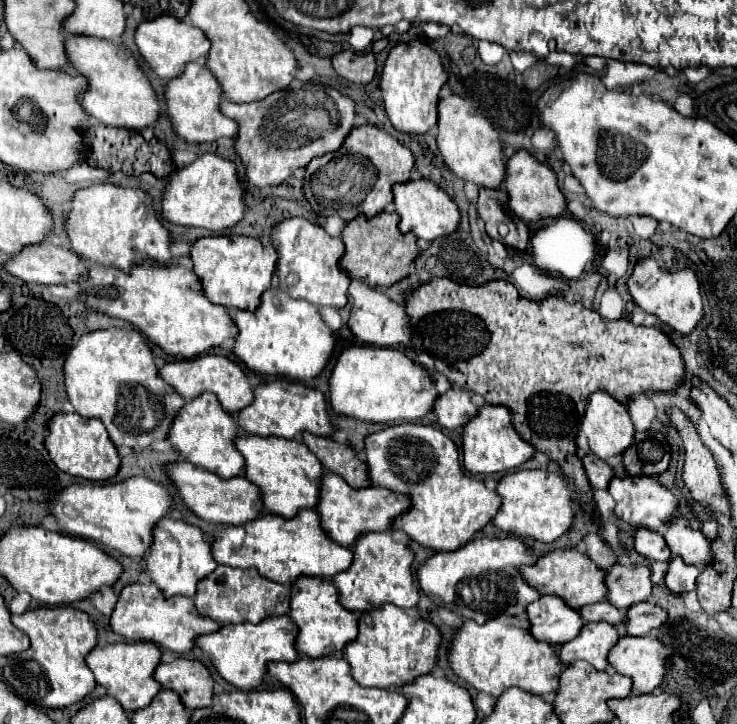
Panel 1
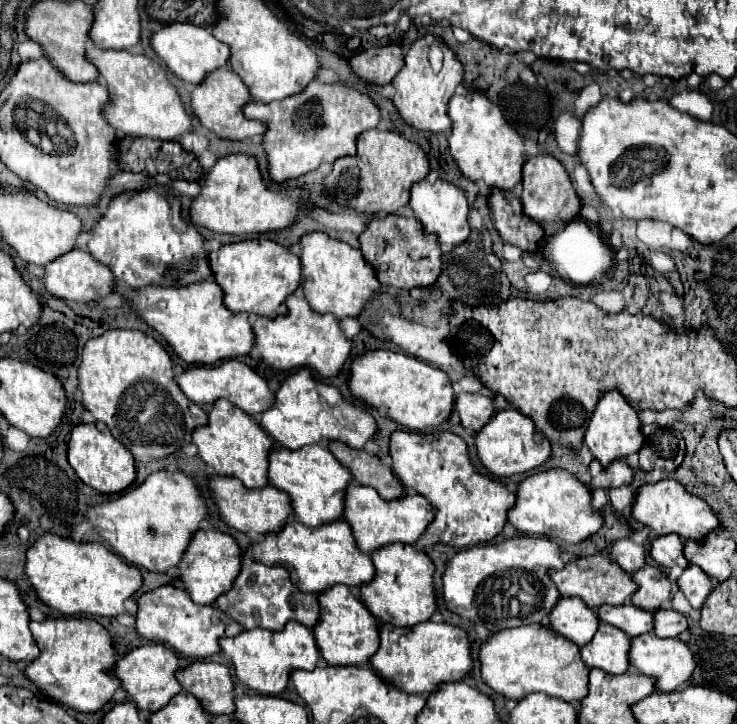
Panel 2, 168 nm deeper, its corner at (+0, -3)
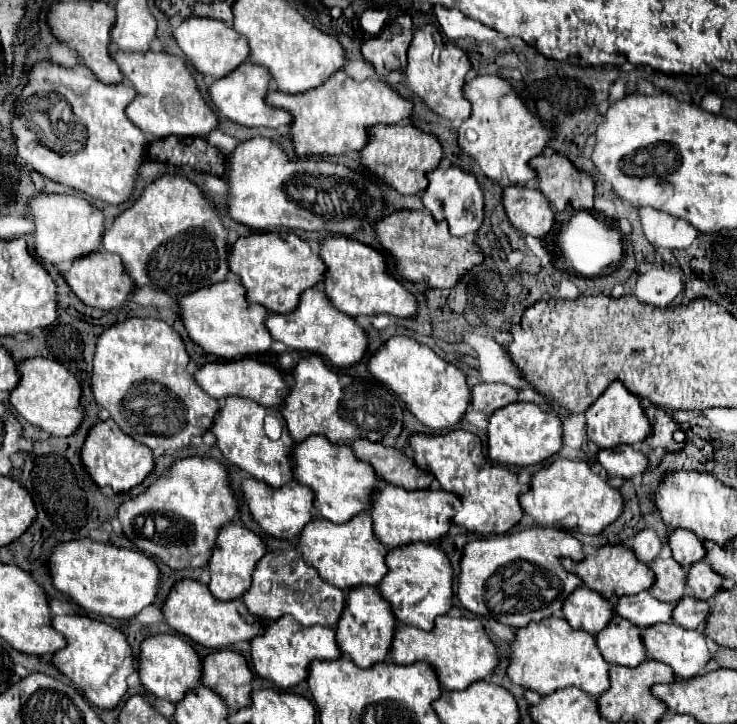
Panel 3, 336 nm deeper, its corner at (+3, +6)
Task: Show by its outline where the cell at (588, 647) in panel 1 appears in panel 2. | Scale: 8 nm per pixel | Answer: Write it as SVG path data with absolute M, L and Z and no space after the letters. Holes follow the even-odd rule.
M602 622L596 636L586 646L582 646L580 654L590 668L600 668L608 674L624 674L630 668L628 650L628 634L616 630L616 626L608 626Z

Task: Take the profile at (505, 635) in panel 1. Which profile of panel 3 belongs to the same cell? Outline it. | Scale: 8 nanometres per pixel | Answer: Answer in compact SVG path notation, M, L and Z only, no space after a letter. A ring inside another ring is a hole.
M549 617L541 623L529 623L527 627L517 629L509 647L511 653L507 677L523 689L547 695L573 685L593 697L599 697L601 691L609 687L609 665L599 653L595 637L585 631L571 629L569 623L561 617Z

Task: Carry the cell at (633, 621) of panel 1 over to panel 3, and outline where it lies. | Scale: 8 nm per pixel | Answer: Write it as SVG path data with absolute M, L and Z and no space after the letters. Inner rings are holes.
M685 595L681 597L681 601L675 603L671 621L683 625L683 629L697 629L701 623L705 623L709 607L711 607L709 601L699 601L691 595Z

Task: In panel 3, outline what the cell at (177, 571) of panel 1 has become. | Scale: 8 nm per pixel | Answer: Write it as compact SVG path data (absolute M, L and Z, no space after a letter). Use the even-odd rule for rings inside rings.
M229 523L229 525L219 529L215 547L217 547L217 553L213 553L209 563L207 563L207 569L209 569L209 575L211 575L209 591L215 599L221 599L221 601L237 599L251 585L251 571L253 571L255 563L265 555L265 545L253 531L249 531L241 525Z

